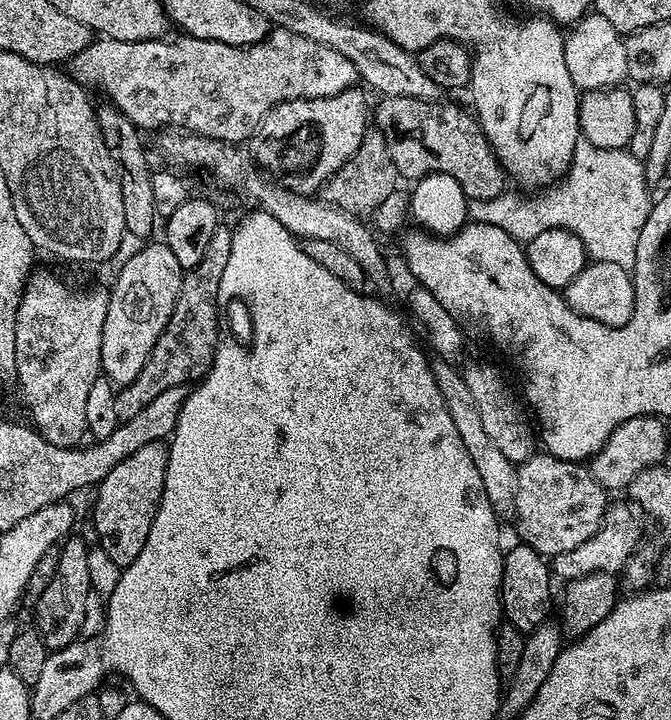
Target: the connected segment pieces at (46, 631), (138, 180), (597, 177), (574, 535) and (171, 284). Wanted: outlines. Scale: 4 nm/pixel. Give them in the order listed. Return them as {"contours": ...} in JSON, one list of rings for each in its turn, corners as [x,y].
{"contours":[[[[72,534],[59,545],[58,566],[54,566],[54,578],[46,590],[42,590],[42,598],[34,606],[36,612],[35,631],[40,633],[45,646],[50,650],[67,648],[75,644],[81,635],[84,619],[88,616],[90,601],[88,596],[93,595],[93,588],[89,575],[89,559],[87,558],[90,549],[89,542],[82,537]]],[[[104,102],[96,108],[96,121],[102,134],[102,142],[114,150],[117,165],[120,169],[120,185],[122,186],[122,210],[126,214],[126,232],[129,237],[148,236],[152,227],[158,224],[156,207],[154,206],[154,182],[152,173],[154,165],[148,161],[148,152],[144,149],[141,129],[137,128],[122,110],[118,110],[111,102]]],[[[581,138],[574,146],[571,168],[555,186],[549,187],[543,194],[533,195],[536,196],[533,200],[519,200],[516,196],[508,196],[509,194],[486,200],[469,200],[468,220],[477,224],[498,226],[498,230],[506,230],[510,238],[521,242],[530,241],[543,231],[564,228],[581,239],[589,261],[614,262],[614,266],[631,270],[638,246],[638,234],[642,234],[642,226],[646,226],[646,218],[654,203],[654,196],[648,191],[650,185],[644,173],[644,165],[638,158],[634,158],[623,148],[606,150]]],[[[534,454],[525,464],[516,469],[516,493],[512,499],[512,511],[516,520],[516,532],[521,541],[529,544],[540,556],[551,558],[582,546],[600,529],[604,513],[610,507],[609,493],[595,480],[583,463],[574,460],[560,460],[557,456]]],[[[163,242],[148,244],[140,248],[120,268],[112,288],[108,292],[106,322],[102,326],[102,362],[103,375],[113,385],[123,386],[138,378],[154,342],[162,334],[170,314],[178,302],[180,287],[184,281],[186,269],[174,258],[174,253]]]]}

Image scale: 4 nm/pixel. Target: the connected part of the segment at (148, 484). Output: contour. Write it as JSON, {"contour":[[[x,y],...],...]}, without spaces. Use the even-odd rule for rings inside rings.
{"contour":[[[150,442],[150,446],[141,446],[139,450],[134,450],[130,458],[125,458],[123,462],[118,462],[110,474],[95,489],[96,509],[92,512],[92,524],[96,527],[98,547],[106,552],[121,566],[127,566],[142,554],[142,546],[146,546],[146,538],[150,534],[150,526],[156,517],[156,511],[162,498],[162,490],[166,482],[166,466],[168,465],[168,444],[164,442]]]}

